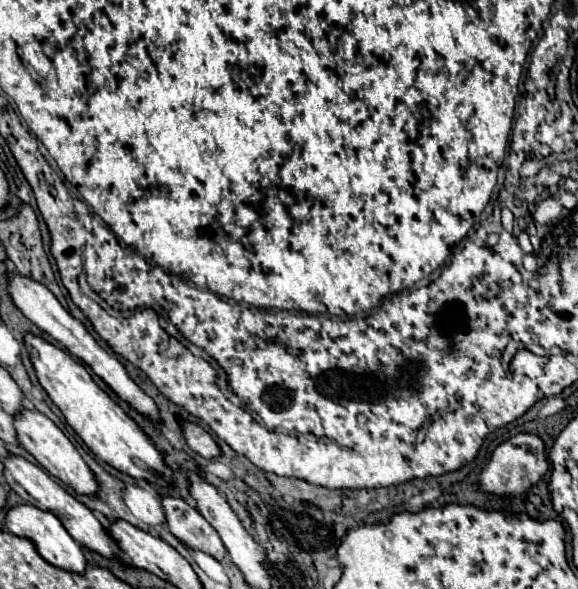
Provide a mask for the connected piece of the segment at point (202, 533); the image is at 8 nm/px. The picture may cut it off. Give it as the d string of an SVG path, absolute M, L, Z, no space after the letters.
M163 495L161 499L163 511L165 511L165 527L185 545L191 545L195 549L201 549L209 555L213 555L217 561L225 559L225 545L221 543L217 531L205 521L205 517L185 503L179 497Z

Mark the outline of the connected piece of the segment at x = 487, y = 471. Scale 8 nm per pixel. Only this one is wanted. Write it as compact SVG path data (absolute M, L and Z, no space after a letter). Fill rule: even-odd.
M519 433L511 437L509 441L501 443L493 455L489 465L479 475L481 491L485 493L497 493L497 495L521 495L529 487L533 487L549 469L549 459L545 453L545 443L541 437L531 433Z

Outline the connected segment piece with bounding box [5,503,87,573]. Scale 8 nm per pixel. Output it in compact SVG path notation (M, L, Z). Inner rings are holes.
M21 503L21 505L13 505L7 515L5 515L5 527L13 533L13 535L19 535L19 537L27 537L35 543L39 555L49 561L51 565L55 567L61 567L61 569L67 569L67 571L75 571L75 573L83 573L85 571L85 565L87 565L87 559L81 551L81 545L65 531L65 527L61 525L61 521L49 513L49 511L41 511L37 509L35 505L31 503Z

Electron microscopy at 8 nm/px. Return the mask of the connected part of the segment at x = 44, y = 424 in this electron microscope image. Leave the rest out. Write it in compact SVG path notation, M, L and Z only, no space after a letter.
M21 409L19 413L15 413L15 431L17 431L19 445L25 451L29 451L43 469L47 469L53 477L57 477L63 483L67 483L69 487L73 487L77 493L95 495L97 481L95 481L91 469L85 465L85 461L73 447L73 443L61 433L61 429L47 415L43 415L41 411L35 411L35 409Z

